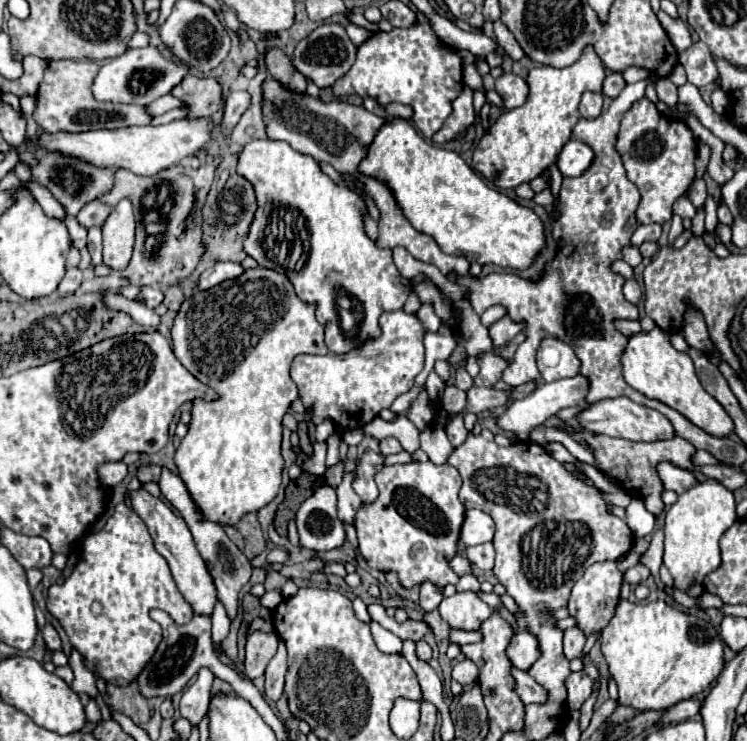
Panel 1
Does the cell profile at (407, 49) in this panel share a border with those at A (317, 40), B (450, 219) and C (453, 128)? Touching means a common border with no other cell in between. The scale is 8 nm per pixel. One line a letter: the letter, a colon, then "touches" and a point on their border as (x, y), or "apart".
A: touches (350, 68)
B: touches (419, 132)
C: touches (450, 112)

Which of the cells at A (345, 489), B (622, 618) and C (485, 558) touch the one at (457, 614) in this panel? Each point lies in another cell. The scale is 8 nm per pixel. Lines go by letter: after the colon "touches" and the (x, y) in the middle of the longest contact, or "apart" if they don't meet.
A: apart
B: apart
C: apart

